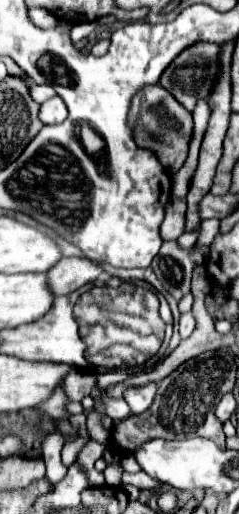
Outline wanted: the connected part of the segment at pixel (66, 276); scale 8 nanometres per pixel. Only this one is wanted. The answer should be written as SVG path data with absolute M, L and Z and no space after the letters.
M62 258L52 270L48 270L48 284L56 296L70 294L94 280L98 280L104 270L88 258Z

